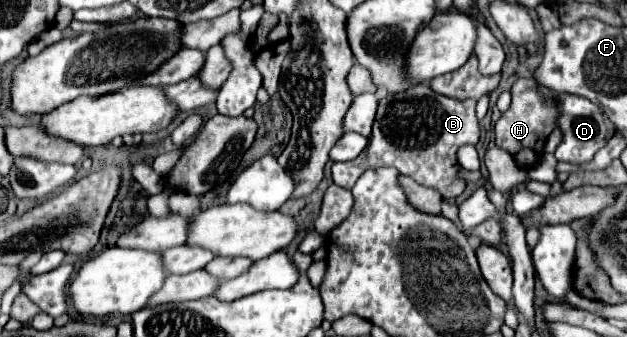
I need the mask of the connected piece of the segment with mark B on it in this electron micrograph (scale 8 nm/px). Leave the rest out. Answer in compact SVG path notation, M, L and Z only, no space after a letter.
M417 84L407 92L381 98L367 148L351 162L335 162L331 168L333 182L343 188L353 188L363 170L393 166L401 170L401 174L411 176L417 184L437 190L443 198L457 198L465 190L465 180L459 174L461 164L457 160L457 150L479 142L475 104L475 100L453 100L441 96L433 92L429 84Z

